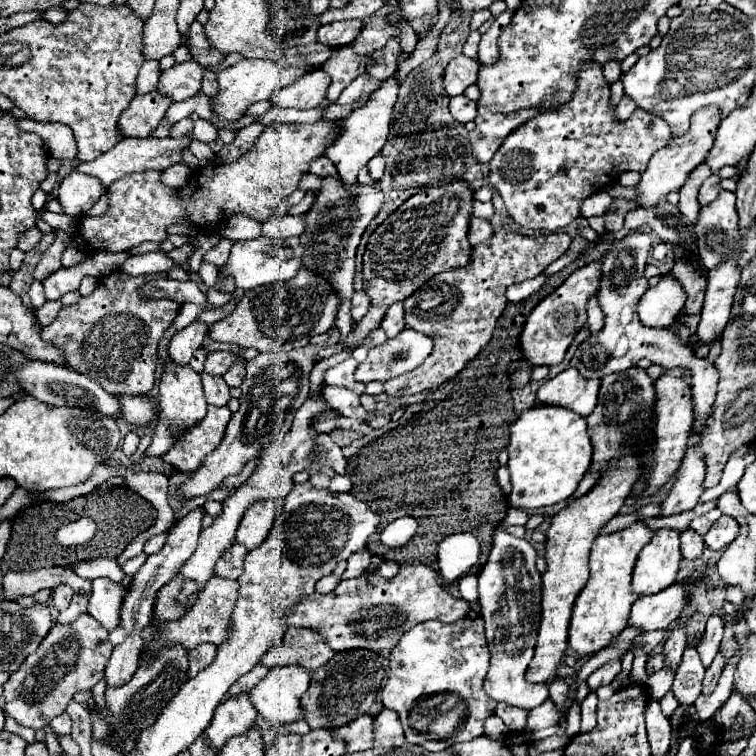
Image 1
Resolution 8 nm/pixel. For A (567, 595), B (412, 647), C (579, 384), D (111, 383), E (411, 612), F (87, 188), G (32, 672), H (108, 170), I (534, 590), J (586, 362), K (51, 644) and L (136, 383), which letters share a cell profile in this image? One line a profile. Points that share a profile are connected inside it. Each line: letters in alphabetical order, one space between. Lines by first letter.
A
B
C
D L
E
F
G K
H
I
J

